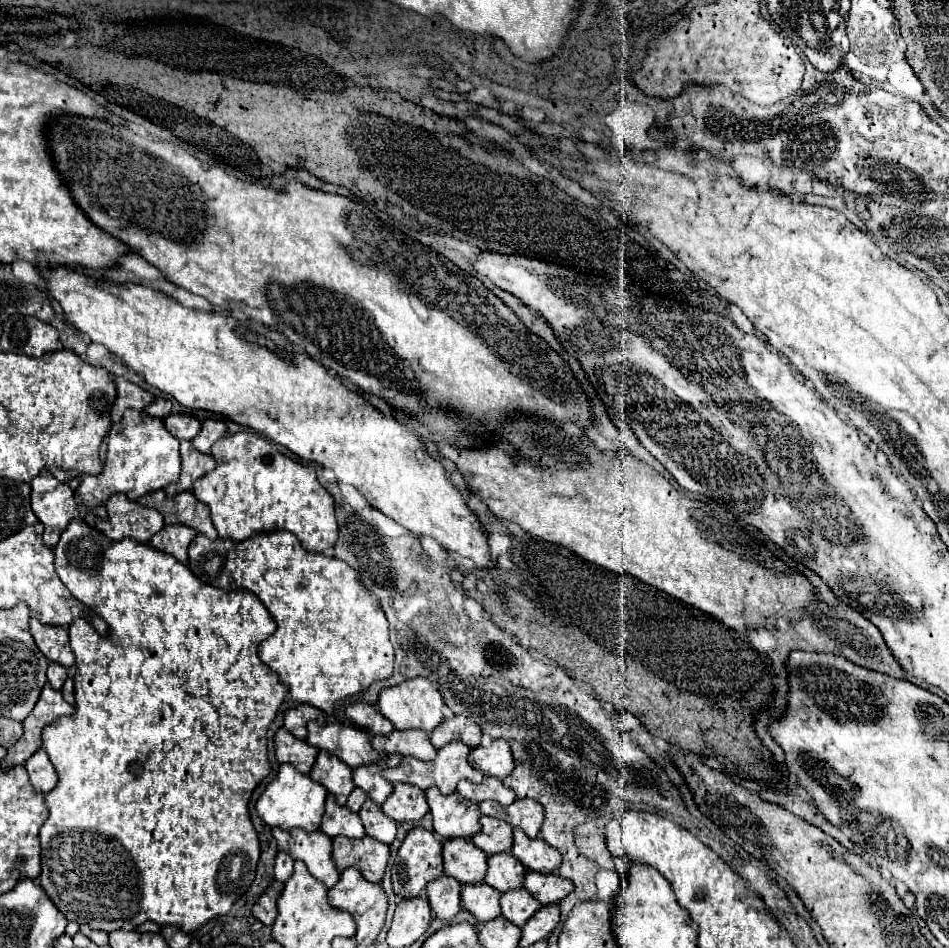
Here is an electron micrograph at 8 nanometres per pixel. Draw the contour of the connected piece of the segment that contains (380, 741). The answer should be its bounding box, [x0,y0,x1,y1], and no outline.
[372,729,436,761]

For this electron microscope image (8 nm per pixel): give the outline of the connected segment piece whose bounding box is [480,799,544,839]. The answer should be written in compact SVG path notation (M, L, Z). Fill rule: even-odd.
M516 799L510 807L502 807L500 803L486 801L480 803L480 811L484 815L502 819L512 827L520 827L530 839L538 837L544 821L544 807L534 799Z

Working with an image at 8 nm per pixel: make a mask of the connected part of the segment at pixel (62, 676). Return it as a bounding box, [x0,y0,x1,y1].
[46,663,68,689]

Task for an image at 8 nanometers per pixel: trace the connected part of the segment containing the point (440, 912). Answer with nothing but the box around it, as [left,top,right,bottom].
[426,875,462,919]

